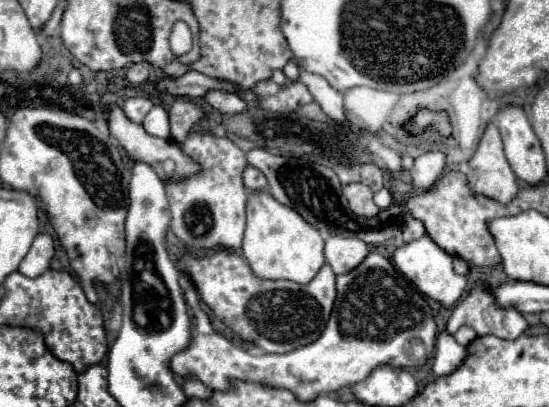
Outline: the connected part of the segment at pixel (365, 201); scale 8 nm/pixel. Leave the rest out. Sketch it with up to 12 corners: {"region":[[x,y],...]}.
{"region":[[349,183],[343,195],[359,217],[375,217],[379,207],[363,183]]}

